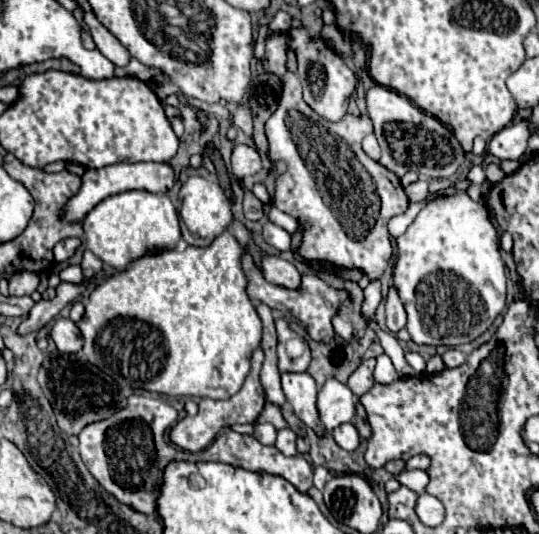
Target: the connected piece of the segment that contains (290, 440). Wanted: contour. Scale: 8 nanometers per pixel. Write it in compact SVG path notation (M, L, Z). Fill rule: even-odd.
M290 428L278 430L278 440L276 440L276 448L284 454L284 456L296 456L296 434Z

